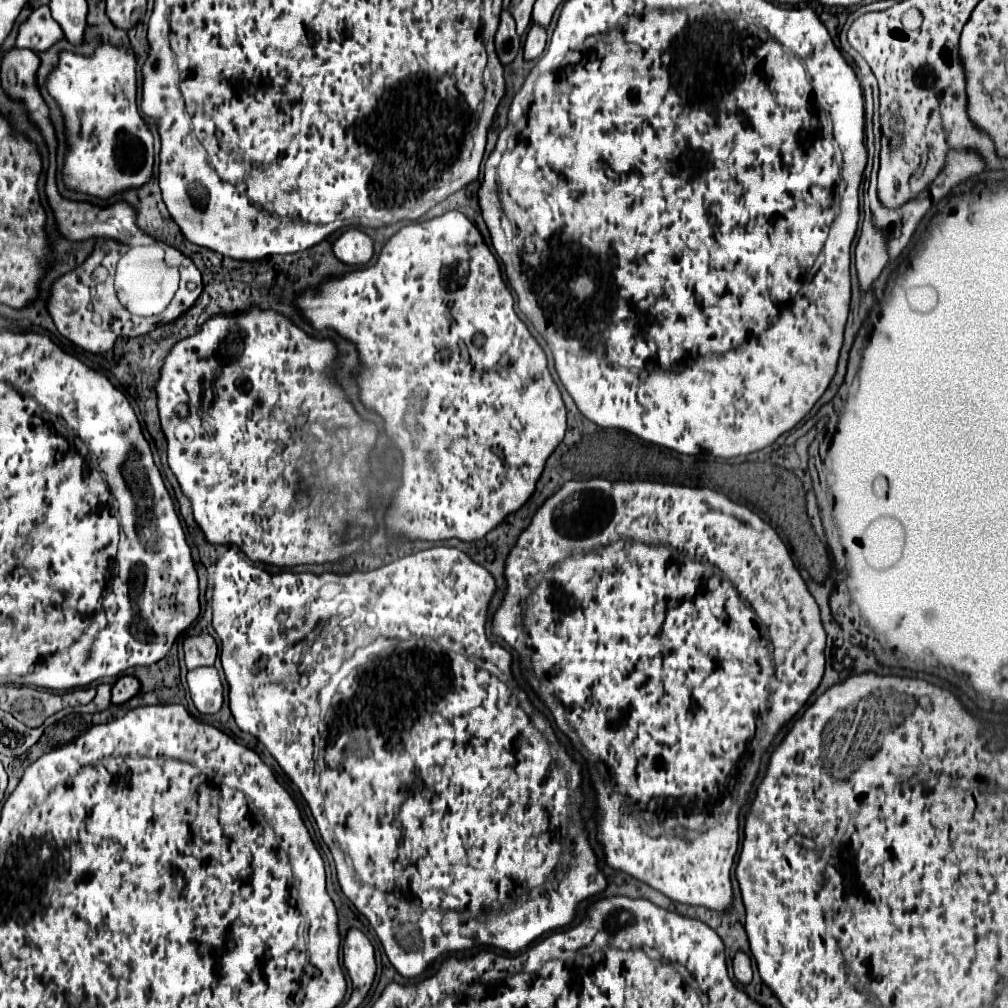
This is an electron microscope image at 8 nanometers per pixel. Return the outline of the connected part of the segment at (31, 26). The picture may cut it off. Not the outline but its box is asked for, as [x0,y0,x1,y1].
[16,7,64,53]

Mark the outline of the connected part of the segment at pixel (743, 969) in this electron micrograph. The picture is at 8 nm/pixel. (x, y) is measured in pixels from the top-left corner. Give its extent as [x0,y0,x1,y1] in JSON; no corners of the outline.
[734,953,752,985]

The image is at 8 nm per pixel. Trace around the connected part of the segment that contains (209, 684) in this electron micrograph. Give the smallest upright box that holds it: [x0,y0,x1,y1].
[188,667,224,713]

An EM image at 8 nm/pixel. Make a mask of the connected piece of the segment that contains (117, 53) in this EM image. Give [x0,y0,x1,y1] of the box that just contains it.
[48,45,154,197]

